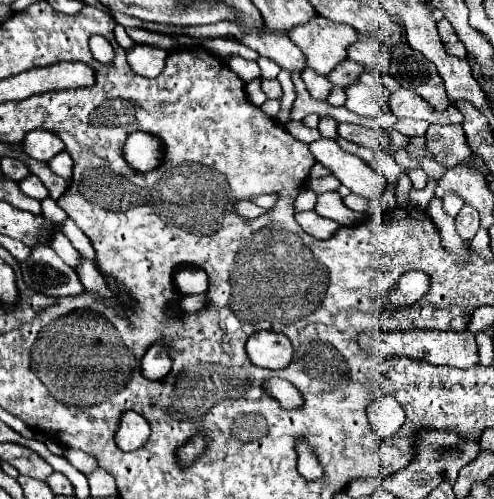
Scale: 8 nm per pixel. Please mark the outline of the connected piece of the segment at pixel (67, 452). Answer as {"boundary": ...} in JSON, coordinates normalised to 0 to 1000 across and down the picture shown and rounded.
{"boundary":[[[130,900],[130,916],[158,940],[158,944],[166,944],[170,952],[178,952],[182,944],[190,944],[194,936],[198,936],[198,928],[194,928],[194,920],[186,920],[182,912],[174,912],[174,908],[166,908],[166,904],[154,904],[154,900]]]}

